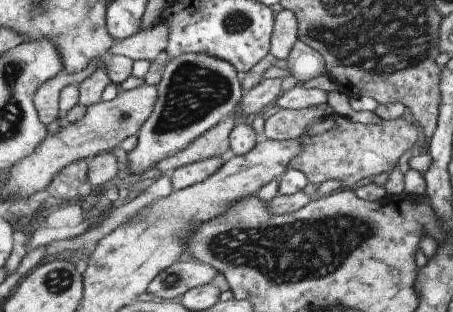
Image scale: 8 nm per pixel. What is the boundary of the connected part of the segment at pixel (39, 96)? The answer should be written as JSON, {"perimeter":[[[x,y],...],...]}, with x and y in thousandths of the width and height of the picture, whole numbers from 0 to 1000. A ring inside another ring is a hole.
{"perimeter":[[[203,186],[188,218],[161,240],[146,231],[124,234],[115,250],[104,250],[77,292],[71,311],[73,343],[79,349],[84,385],[97,401],[126,385],[128,295],[148,269],[172,269],[203,237],[225,186]]]}

